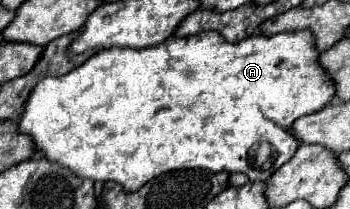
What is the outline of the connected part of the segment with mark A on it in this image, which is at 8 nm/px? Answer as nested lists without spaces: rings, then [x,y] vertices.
[[[202,32],[196,36],[166,40],[158,46],[148,46],[142,50],[132,48],[114,48],[92,54],[82,66],[66,76],[46,76],[36,84],[32,94],[24,104],[24,112],[18,120],[18,134],[28,134],[34,142],[36,154],[74,172],[78,178],[90,178],[94,182],[116,182],[124,192],[140,190],[148,180],[172,172],[172,170],[190,170],[202,168],[210,172],[244,172],[252,182],[266,182],[298,148],[298,142],[290,134],[290,126],[296,118],[312,114],[324,108],[334,98],[334,86],[328,80],[326,72],[318,66],[318,52],[314,50],[314,38],[310,32],[282,32],[274,36],[250,36],[236,44],[226,42],[218,32]]]

